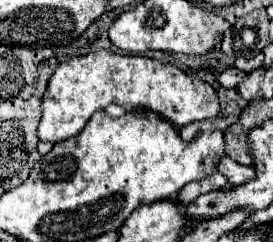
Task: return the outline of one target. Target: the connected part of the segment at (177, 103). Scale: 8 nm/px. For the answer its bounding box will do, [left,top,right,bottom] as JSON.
[38,50,220,142]

